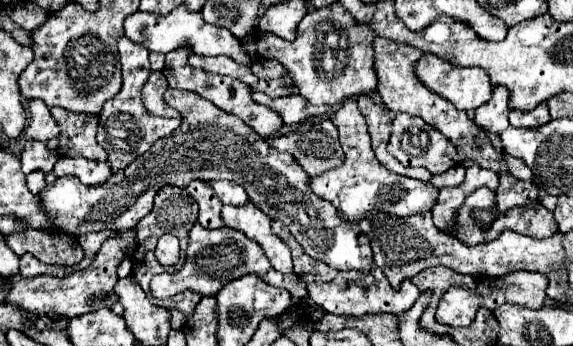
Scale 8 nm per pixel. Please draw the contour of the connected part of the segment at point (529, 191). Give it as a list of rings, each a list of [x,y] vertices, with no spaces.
[[[500,174],[500,186],[496,190],[496,206],[500,212],[512,206],[524,206],[538,200],[538,188],[534,182],[522,182],[512,174]]]

